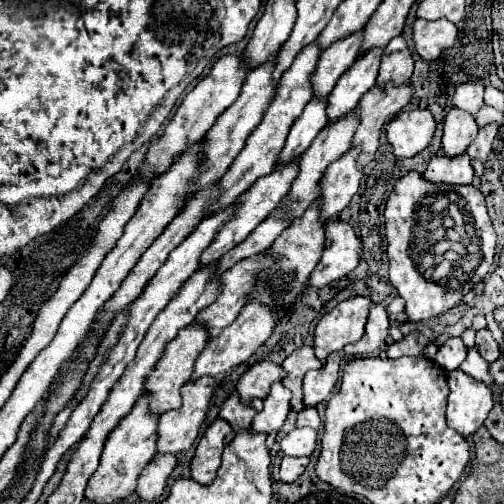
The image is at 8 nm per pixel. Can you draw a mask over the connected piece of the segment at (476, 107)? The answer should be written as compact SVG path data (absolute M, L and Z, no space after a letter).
M478 82L458 84L454 92L454 106L460 110L468 110L476 116L484 106L484 86Z

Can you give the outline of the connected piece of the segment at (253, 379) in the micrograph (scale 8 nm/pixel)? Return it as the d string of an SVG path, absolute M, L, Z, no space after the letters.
M260 362L240 376L236 388L242 402L252 404L254 398L264 400L270 392L272 382L278 382L278 380L284 380L284 370L272 362Z

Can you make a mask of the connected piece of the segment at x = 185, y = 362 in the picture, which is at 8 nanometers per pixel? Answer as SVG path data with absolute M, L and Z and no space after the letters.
M194 322L192 326L186 326L184 330L180 330L178 336L174 338L174 342L168 344L164 356L156 364L156 370L146 380L146 392L152 394L152 402L150 402L150 410L152 412L164 414L164 412L168 412L172 408L180 408L182 406L180 388L192 378L194 362L200 356L200 352L204 350L206 344L208 344L208 330L206 330L204 324L198 324L198 322Z

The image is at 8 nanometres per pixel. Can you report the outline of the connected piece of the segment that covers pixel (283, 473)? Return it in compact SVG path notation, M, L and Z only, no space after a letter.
M284 456L282 464L280 464L280 480L282 482L296 482L298 476L306 470L310 458L292 458L292 456Z

